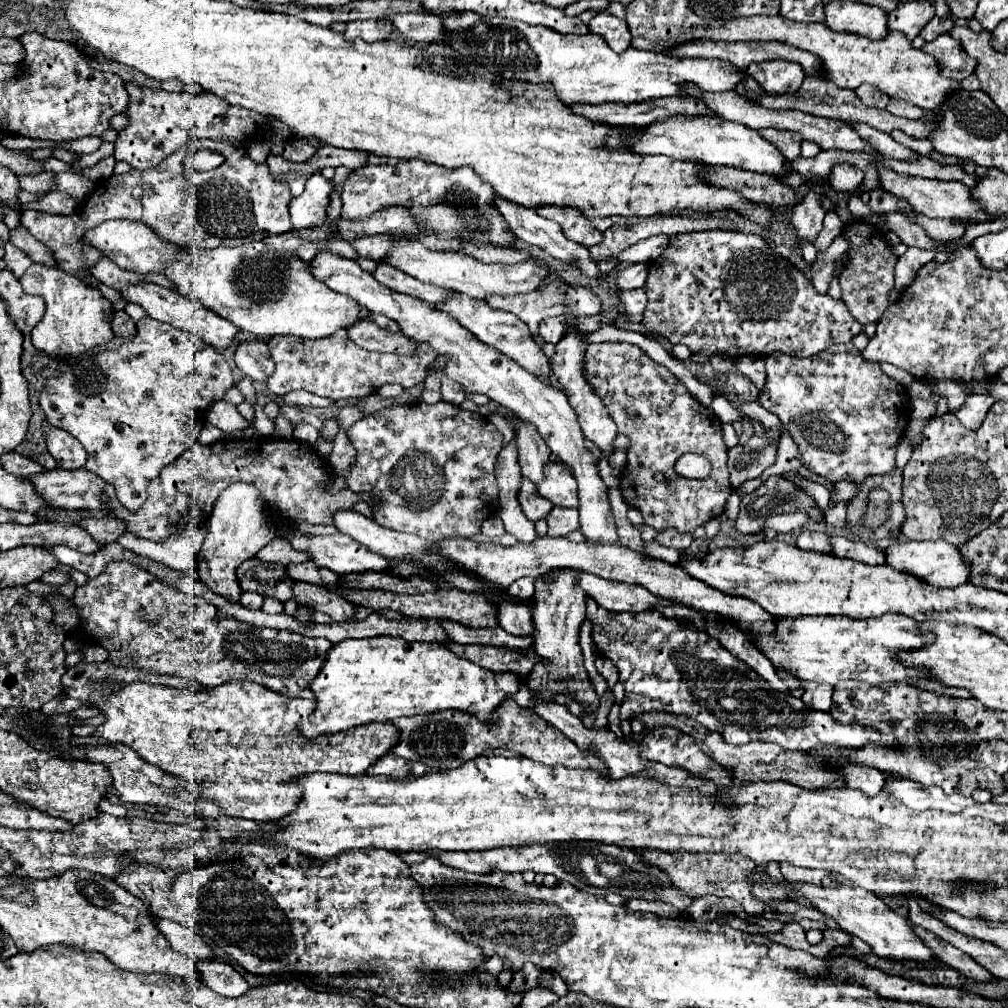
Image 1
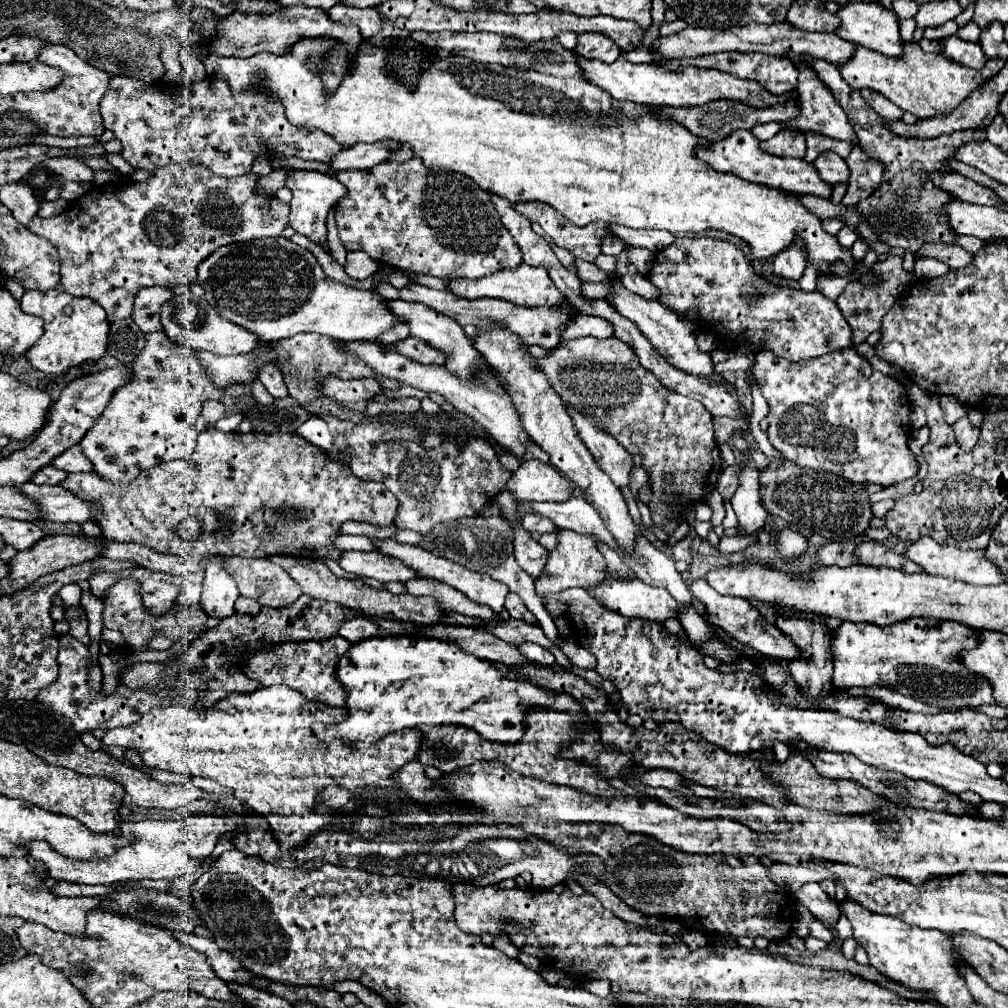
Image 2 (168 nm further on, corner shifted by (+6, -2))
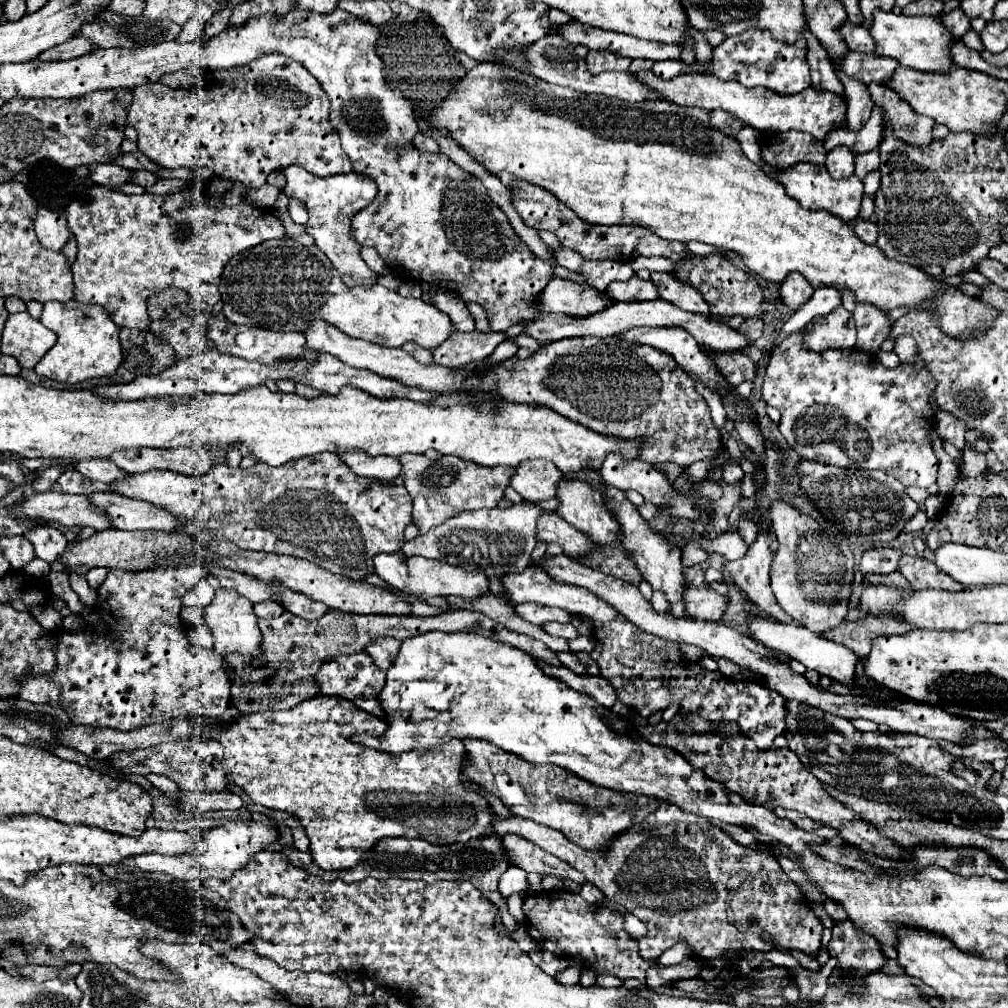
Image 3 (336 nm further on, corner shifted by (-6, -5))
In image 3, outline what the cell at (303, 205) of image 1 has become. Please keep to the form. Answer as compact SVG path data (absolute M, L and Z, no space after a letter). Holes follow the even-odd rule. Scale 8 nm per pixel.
M298 165L286 167L284 175L286 175L286 187L284 187L286 197L296 197L306 203L308 215L310 215L310 219L306 223L306 233L310 233L316 239L316 247L322 253L326 253L326 257L332 261L332 265L340 271L344 283L348 287L374 285L378 275L374 275L368 269L368 265L362 261L360 247L350 237L350 219L372 203L372 199L376 195L376 185L358 173L318 177Z

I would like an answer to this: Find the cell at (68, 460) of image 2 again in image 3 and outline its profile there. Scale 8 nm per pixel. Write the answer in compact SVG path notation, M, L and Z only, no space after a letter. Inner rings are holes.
M82 459L74 463L74 469L92 481L112 483L112 479L124 479L124 471L118 469L110 459Z

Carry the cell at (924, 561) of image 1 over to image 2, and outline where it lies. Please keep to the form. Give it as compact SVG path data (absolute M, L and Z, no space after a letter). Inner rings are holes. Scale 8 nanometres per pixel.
M924 536L918 542L910 544L906 550L906 556L920 564L928 574L934 576L944 576L944 578L954 578L954 580L964 580L970 584L1004 584L1004 572L992 564L992 560L986 558L984 550L960 550L952 546L942 546L936 540Z

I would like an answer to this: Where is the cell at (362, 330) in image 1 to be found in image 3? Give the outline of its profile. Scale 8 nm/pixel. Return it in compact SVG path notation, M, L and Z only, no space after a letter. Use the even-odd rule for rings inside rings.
M454 331L442 345L432 349L432 357L434 357L434 363L458 369L472 361L486 359L496 349L496 345L502 343L504 339L506 339L506 333L494 333L494 331L460 333L460 331Z

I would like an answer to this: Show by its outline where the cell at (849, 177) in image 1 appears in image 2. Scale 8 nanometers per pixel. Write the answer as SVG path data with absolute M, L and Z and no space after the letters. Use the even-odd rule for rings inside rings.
M822 152L816 160L814 166L820 174L820 178L828 184L838 184L838 182L846 182L850 172L848 172L848 164L844 158L840 158L836 152Z

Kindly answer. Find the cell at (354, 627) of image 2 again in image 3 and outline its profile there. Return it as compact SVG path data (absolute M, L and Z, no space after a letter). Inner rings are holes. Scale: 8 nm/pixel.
M382 637L382 639L372 641L372 643L366 647L366 653L374 659L374 663L376 663L380 669L388 669L390 663L392 663L392 659L396 659L398 649L400 649L400 641L398 641L398 639Z

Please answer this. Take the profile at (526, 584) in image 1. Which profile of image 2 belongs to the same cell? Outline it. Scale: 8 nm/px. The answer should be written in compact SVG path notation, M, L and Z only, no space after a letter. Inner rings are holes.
M508 594L506 596L506 612L512 616L512 618L516 618L516 620L524 620L524 622L528 622L528 624L538 624L538 620L536 620L536 616L524 606L524 602L520 600L520 596L516 596L516 594Z

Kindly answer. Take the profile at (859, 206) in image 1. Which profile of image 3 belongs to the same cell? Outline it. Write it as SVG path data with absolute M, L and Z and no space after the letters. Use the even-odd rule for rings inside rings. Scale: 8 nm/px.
M870 171L863 179L864 193L874 195L880 189L880 171Z

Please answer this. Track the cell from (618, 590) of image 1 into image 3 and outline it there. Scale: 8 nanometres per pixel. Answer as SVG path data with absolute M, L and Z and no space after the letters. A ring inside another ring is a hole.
M692 587L684 591L684 603L688 619L720 621L726 611L728 597L716 593L712 587Z

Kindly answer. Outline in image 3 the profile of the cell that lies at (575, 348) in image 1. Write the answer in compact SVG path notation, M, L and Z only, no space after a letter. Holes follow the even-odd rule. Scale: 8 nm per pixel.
M608 453L604 463L602 463L602 467L600 467L600 475L602 475L602 479L606 483L610 483L614 487L620 487L624 491L630 491L630 489L638 491L640 495L644 495L646 501L662 507L668 515L686 517L686 519L700 519L700 511L694 507L694 499L690 499L686 495L676 495L674 489L670 487L668 479L660 471L656 471L650 463L646 463L646 461L640 461L640 459L628 461L622 455L618 455L618 453Z

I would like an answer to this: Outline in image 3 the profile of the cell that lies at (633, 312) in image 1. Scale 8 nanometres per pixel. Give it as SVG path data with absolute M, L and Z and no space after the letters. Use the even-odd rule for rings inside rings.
M652 273L650 281L656 285L660 299L666 299L668 303L684 311L694 311L700 315L710 313L708 303L702 299L702 295L694 287L688 287L686 283L676 281L672 273Z

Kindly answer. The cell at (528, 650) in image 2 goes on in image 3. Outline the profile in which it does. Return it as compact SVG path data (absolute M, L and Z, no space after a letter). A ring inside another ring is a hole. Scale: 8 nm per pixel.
M558 653L558 659L560 659L560 663L562 663L564 667L572 669L574 673L578 673L578 675L584 675L584 673L586 673L584 665L578 661L578 657L576 657L574 653Z

